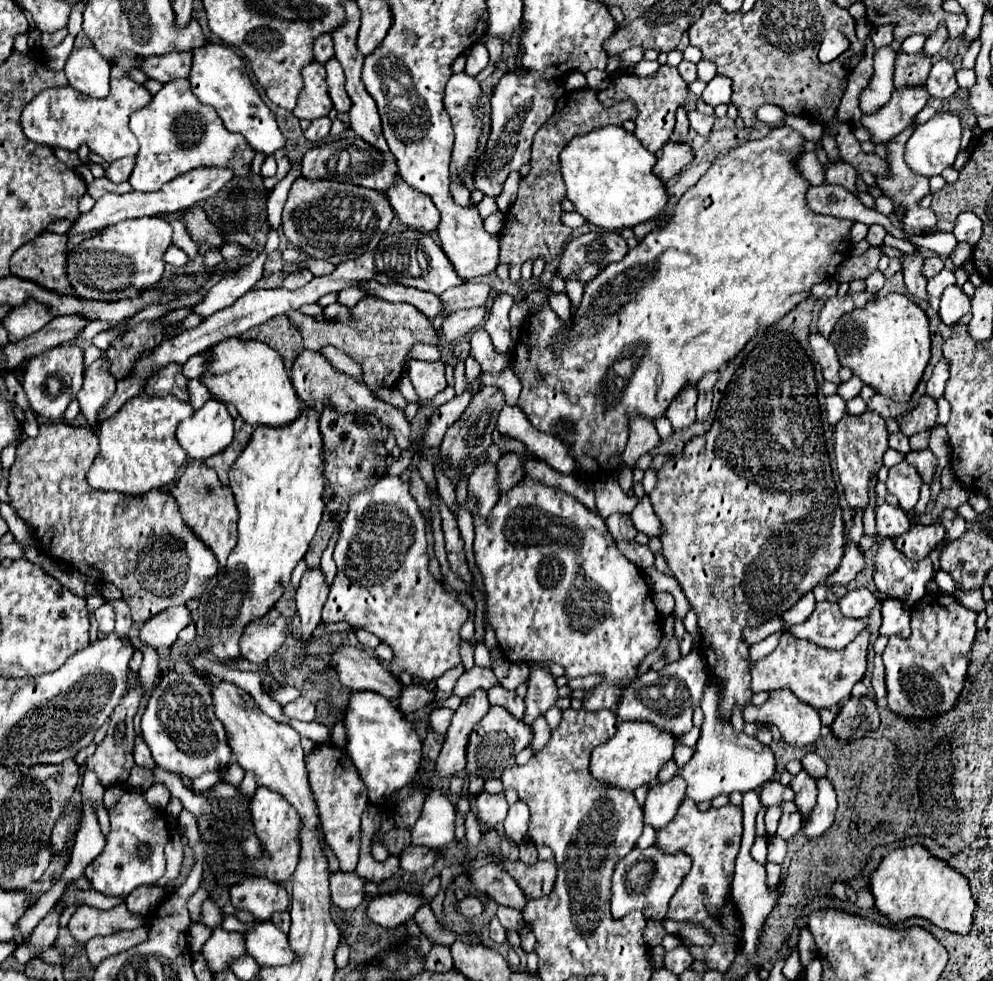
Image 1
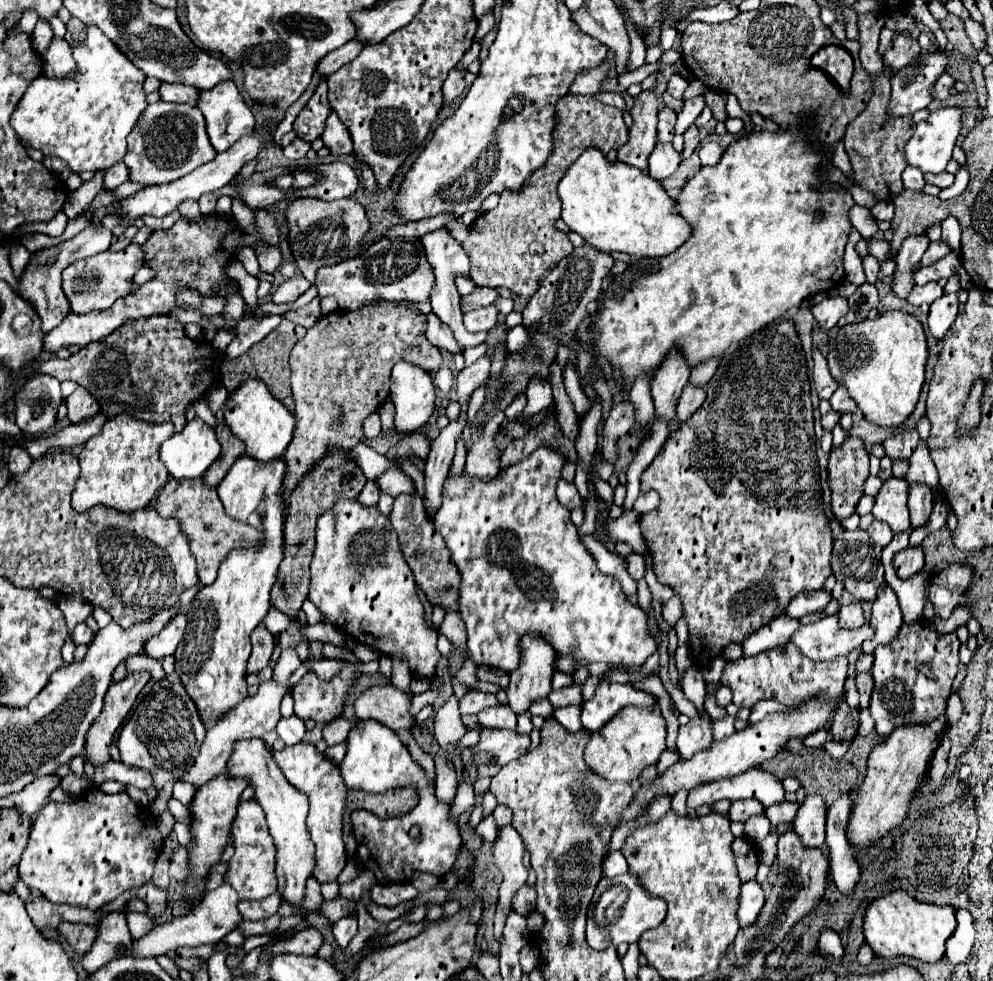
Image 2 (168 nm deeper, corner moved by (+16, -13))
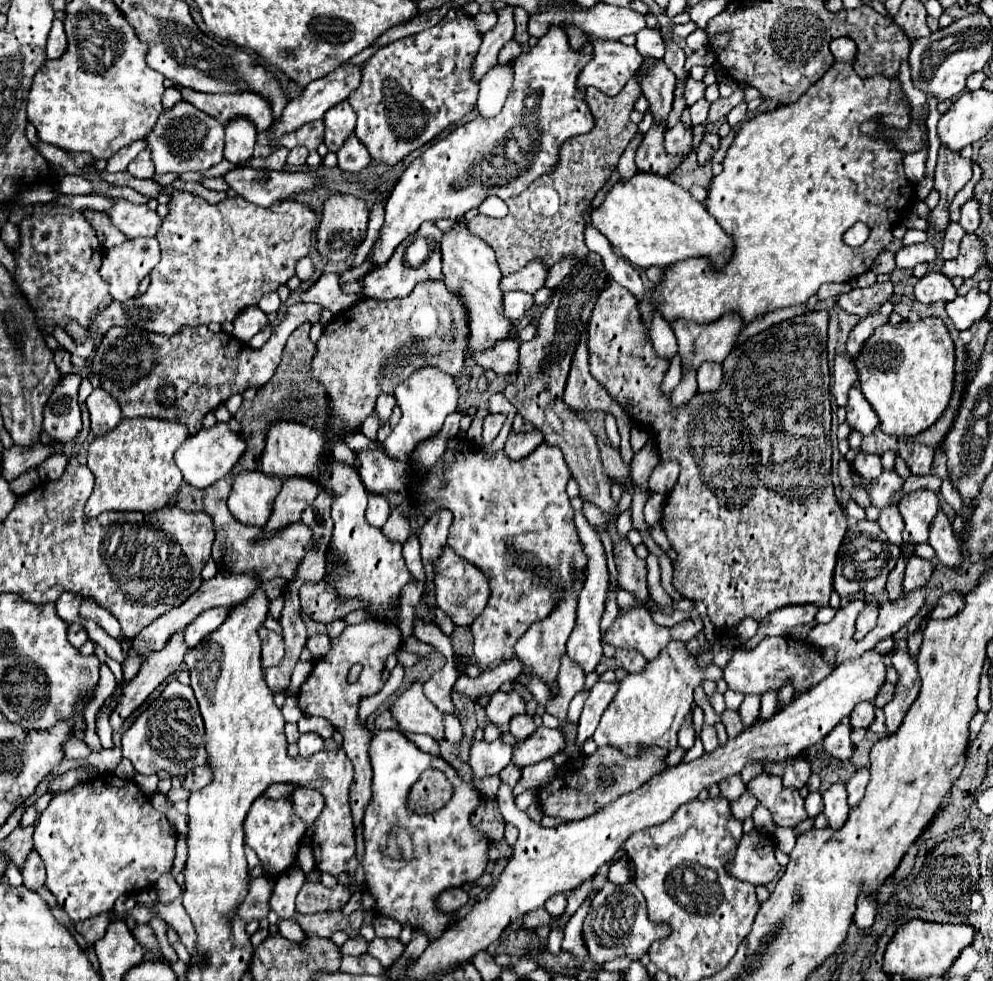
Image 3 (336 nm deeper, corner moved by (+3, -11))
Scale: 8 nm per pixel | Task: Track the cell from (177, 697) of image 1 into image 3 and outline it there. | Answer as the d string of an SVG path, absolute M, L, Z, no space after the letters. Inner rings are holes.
M171 680L165 686L159 700L151 702L145 708L145 712L141 712L141 716L133 722L133 726L123 732L121 750L123 750L123 758L129 758L133 768L139 774L147 774L147 776L157 774L159 770L167 770L167 772L171 772L171 776L185 776L191 768L205 764L205 726L203 726L191 686L183 686L181 682Z

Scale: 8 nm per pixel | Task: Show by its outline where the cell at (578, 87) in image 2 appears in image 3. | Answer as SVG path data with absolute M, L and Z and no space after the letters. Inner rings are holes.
M561 22L561 28L567 32L569 36L569 46L578 50L585 44L591 44L593 46L593 60L579 72L579 78L577 78L577 88L589 88L589 86L595 86L599 92L607 94L607 96L617 96L623 86L627 84L627 80L635 74L635 70L641 66L641 60L643 56L637 52L635 46L625 46L621 44L619 40L599 40L597 36L581 30L579 26L575 24L569 24L569 22Z

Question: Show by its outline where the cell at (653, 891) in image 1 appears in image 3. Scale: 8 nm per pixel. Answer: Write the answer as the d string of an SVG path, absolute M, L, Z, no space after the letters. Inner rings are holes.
M607 882L591 900L591 908L583 920L583 942L591 960L599 964L611 962L621 956L641 960L641 956L649 952L649 946L665 936L669 936L669 928L655 926L645 916L645 898L633 882L623 886Z

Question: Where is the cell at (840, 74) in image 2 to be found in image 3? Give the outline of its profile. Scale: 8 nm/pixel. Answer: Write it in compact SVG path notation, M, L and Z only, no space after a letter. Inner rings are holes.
M841 37L831 41L829 46L831 53L835 58L834 65L829 69L829 72L825 72L815 84L813 88L809 88L809 92L805 92L797 102L791 102L791 104L783 104L783 106L777 106L775 110L771 112L763 112L763 114L757 114L755 118L747 120L741 124L731 148L727 150L727 156L723 160L723 172L719 176L713 178L711 186L709 186L709 196L707 196L707 210L711 212L711 216L717 218L717 222L721 224L723 230L727 230L729 236L733 236L735 240L735 254L733 258L729 260L729 264L721 270L721 272L715 272L711 268L711 264L705 260L705 258L689 258L689 260L683 260L675 266L671 266L665 274L665 280L661 284L657 284L655 288L655 296L653 296L653 304L659 308L659 312L663 314L663 318L667 322L671 322L673 318L685 318L685 320L693 320L693 322L699 322L699 324L707 324L711 320L717 320L721 318L721 314L725 312L737 312L741 314L741 318L745 320L745 324L749 324L751 320L755 320L757 316L763 316L765 312L773 312L777 308L785 308L785 306L793 306L793 304L805 304L811 296L817 294L817 290L827 284L827 282L851 282L853 278L857 278L859 274L867 272L873 264L873 260L877 258L879 252L885 250L885 246L893 240L893 226L899 224L909 208L913 206L913 196L915 196L915 186L907 180L905 176L905 170L903 170L903 158L905 158L905 152L901 152L897 148L897 144L893 144L891 140L885 140L883 136L877 136L877 132L873 136L869 134L861 134L859 126L867 120L877 120L877 130L885 132L885 130L905 130L909 128L911 124L911 110L909 110L909 100L901 88L901 82L897 76L889 78L889 76L881 76L881 74L875 74L871 78L859 78L852 67L857 53L855 42L847 37ZM855 222L865 222L869 228L871 228L871 236L869 240L859 246L859 248L851 248L851 246L845 246L843 244L843 234L855 224Z

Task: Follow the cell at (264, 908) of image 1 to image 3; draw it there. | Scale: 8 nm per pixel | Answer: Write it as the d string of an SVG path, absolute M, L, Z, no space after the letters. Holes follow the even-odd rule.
M293 868L283 872L279 878L277 878L277 884L275 884L275 892L269 900L271 904L271 910L275 910L281 918L291 918L295 914L295 898L301 890L305 882L305 876L301 870Z

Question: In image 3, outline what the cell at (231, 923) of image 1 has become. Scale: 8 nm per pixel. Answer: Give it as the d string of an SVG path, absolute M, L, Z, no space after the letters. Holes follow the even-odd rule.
M357 938L357 940L347 940L347 944L341 948L343 954L347 956L361 956L367 952L367 942L363 938Z

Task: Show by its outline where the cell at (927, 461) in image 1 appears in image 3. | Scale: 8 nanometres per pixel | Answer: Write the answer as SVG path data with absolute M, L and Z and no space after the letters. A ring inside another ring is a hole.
M939 512L933 520L933 528L929 532L929 544L933 546L937 560L951 568L951 570L959 570L961 562L963 562L963 554L961 554L961 546L959 540L953 534L953 526L947 520L945 512Z

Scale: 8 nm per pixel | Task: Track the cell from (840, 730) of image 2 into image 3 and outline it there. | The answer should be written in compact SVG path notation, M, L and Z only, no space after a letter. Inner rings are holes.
M861 702L851 712L851 726L853 728L869 728L875 720L875 706L871 702Z

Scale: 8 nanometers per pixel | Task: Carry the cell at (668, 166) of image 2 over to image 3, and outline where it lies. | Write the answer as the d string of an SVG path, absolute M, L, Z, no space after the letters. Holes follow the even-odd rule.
M683 122L665 130L665 148L669 154L687 154L691 148L691 128Z

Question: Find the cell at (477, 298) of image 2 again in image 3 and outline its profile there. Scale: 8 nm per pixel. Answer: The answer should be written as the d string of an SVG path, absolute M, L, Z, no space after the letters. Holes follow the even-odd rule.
M535 258L531 260L525 268L521 268L519 272L515 274L509 274L501 280L501 288L503 292L507 290L523 290L523 292L537 292L539 288L545 286L545 280L547 280L547 268L545 264Z

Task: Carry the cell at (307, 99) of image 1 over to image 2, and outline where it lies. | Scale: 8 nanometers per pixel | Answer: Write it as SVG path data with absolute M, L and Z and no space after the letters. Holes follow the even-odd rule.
M322 80L318 84L318 88L314 90L312 98L306 102L304 110L298 114L298 118L294 120L294 132L298 138L306 140L306 142L312 142L316 140L322 130L324 130L324 122L330 114L330 106L328 106L328 98L326 98L326 82Z

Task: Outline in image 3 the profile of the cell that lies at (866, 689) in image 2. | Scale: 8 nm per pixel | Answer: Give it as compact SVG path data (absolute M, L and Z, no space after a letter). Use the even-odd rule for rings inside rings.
M885 682L883 686L881 686L881 692L877 694L877 698L875 698L875 708L879 708L879 710L883 710L883 706L893 698L893 692L895 692L895 688L889 684L889 682Z

